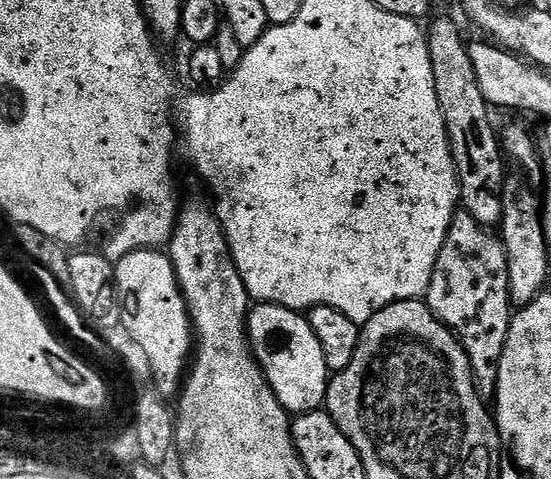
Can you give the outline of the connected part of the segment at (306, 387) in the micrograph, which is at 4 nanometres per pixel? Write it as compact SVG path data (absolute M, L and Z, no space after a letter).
M256 304L247 314L247 336L271 390L288 414L314 413L326 402L329 370L325 351L321 351L321 343L302 312Z

